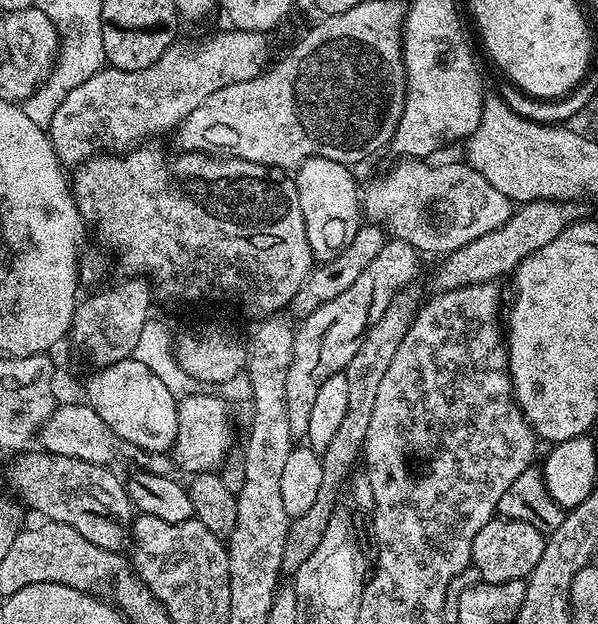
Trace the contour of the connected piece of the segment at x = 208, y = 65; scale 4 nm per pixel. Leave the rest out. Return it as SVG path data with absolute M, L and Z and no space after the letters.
M234 28L227 29L226 34L217 34L213 42L201 42L190 50L180 50L180 45L174 44L151 64L142 70L115 70L112 68L101 69L89 80L67 92L66 99L59 104L59 108L52 117L47 129L49 139L53 145L53 151L57 153L57 159L62 167L76 168L88 158L94 157L98 152L128 152L138 144L144 143L152 134L161 134L164 130L172 131L180 126L181 121L211 92L219 92L227 84L235 84L243 80L251 80L259 76L270 65L268 33L259 31L245 31Z

